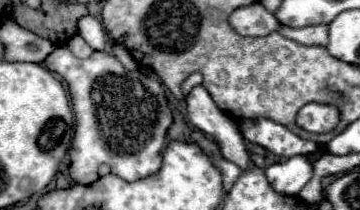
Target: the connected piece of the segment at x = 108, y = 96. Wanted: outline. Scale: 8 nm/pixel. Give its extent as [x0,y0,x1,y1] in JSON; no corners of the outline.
[41,47,173,185]

